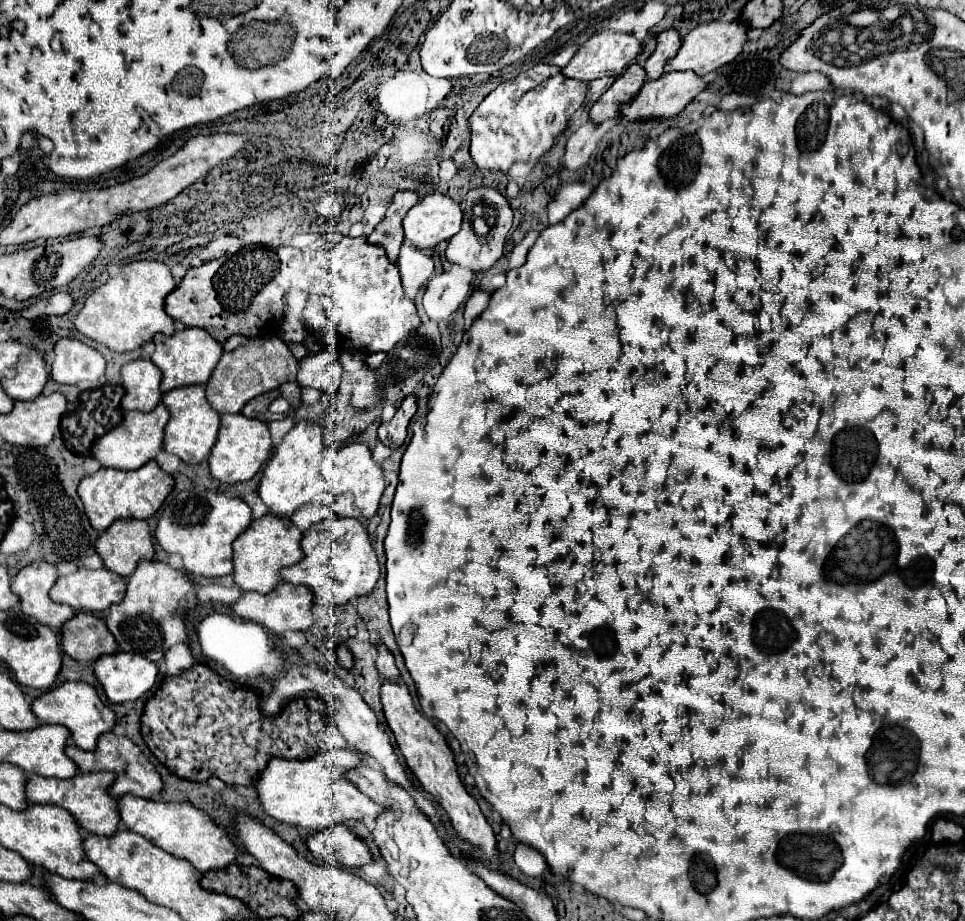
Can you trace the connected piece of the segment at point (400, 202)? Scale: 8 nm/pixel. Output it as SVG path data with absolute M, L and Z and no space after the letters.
M397 191L393 201L387 207L385 219L375 227L375 231L367 237L371 245L381 245L387 253L387 257L395 263L399 255L399 247L403 241L403 227L401 221L411 205L415 205L419 197L413 191Z

